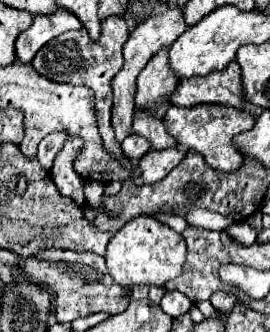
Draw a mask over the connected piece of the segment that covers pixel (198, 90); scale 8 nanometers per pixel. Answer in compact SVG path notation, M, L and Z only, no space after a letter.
M231 61L227 69L213 71L205 77L181 79L169 101L179 107L193 107L197 103L219 103L219 105L243 109L247 101L243 95L239 63Z

